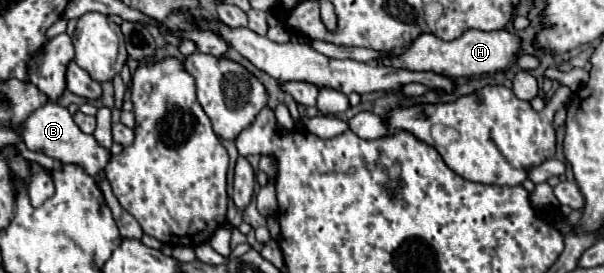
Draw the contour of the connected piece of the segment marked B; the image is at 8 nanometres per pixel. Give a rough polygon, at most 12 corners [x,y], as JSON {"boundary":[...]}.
{"boundary":[[45,102],[23,122],[29,150],[91,176],[111,152],[83,134],[69,110]]}

